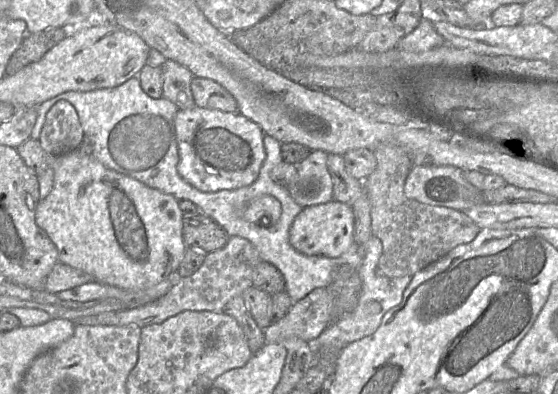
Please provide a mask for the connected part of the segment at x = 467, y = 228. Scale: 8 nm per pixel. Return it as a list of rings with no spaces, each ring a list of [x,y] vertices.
[[[385,143],[372,150],[377,165],[363,181],[370,201],[372,235],[382,244],[375,273],[388,278],[413,276],[456,246],[473,241],[481,230],[462,211],[426,205],[404,195],[404,184],[411,164],[402,149],[398,145]]]

